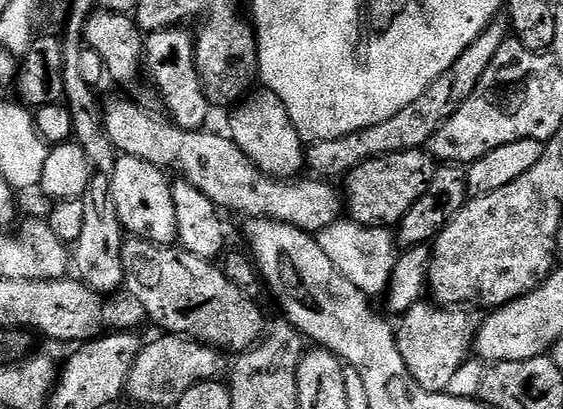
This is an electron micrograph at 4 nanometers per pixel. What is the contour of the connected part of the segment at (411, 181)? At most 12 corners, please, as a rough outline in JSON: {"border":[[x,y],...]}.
{"border":[[419,148],[364,160],[342,180],[347,215],[399,225],[437,161]]}

